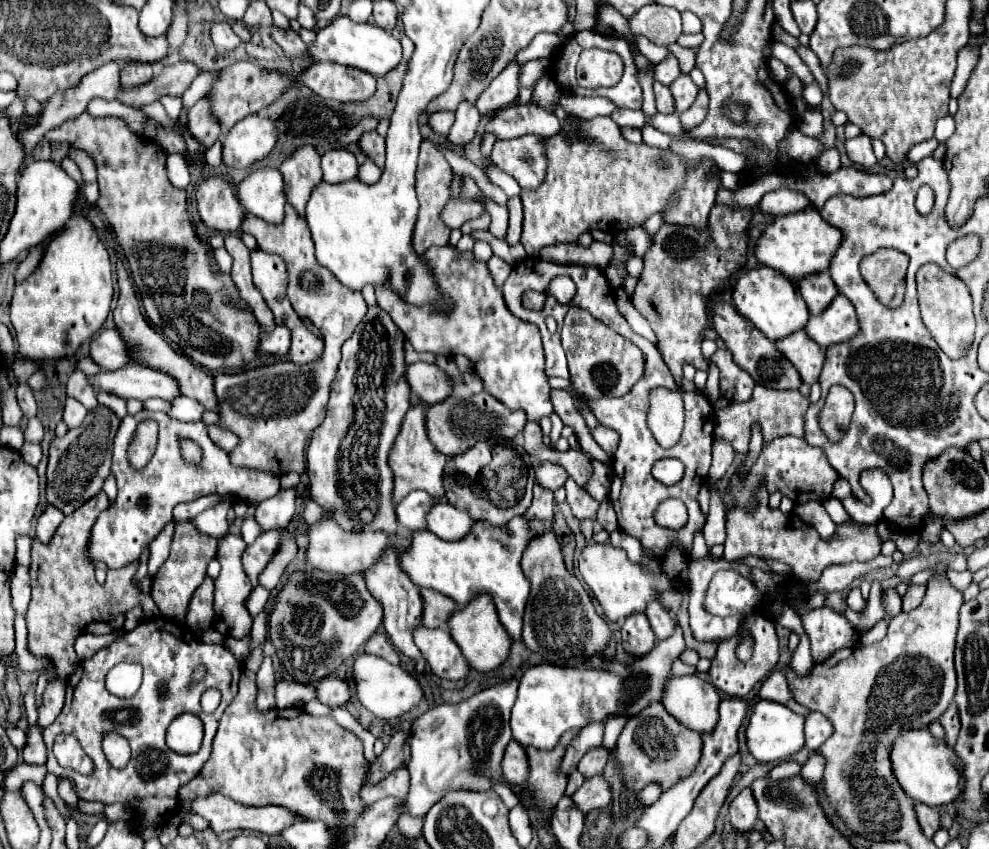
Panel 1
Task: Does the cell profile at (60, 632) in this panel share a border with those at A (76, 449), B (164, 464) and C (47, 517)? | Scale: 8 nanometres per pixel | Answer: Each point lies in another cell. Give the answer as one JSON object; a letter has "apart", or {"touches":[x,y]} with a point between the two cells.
{"A":{"touches":[83,503]},"B":{"touches":[90,536]},"C":{"touches":[52,536]}}

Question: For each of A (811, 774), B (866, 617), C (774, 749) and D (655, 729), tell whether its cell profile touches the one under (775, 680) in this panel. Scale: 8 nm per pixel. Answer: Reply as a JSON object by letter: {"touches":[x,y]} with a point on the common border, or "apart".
{"A":"apart","B":"apart","C":{"touches":[784,705]},"D":"apart"}

